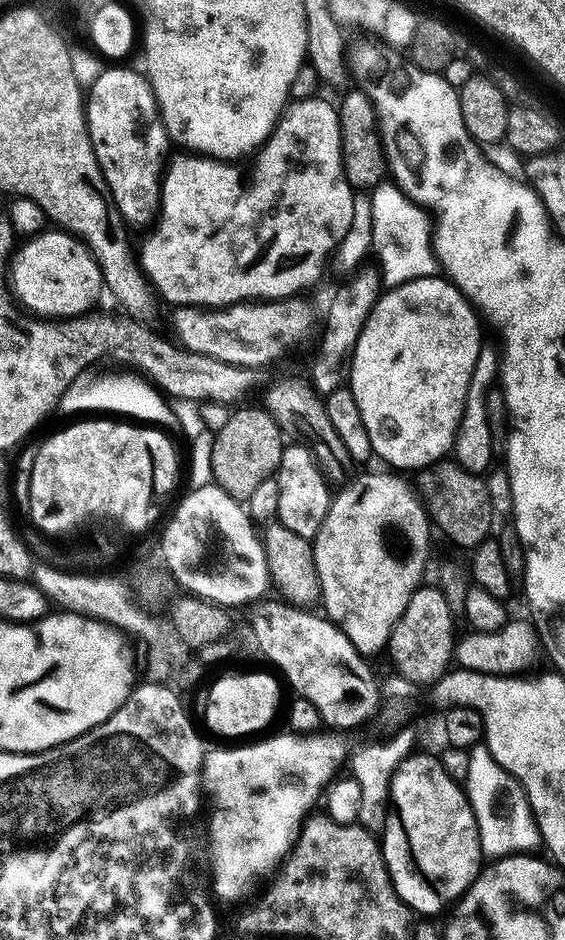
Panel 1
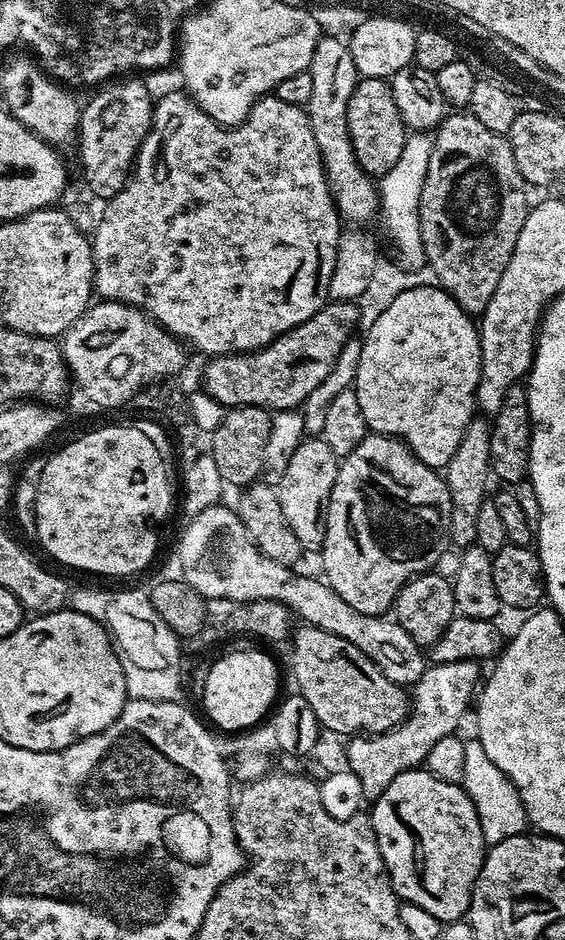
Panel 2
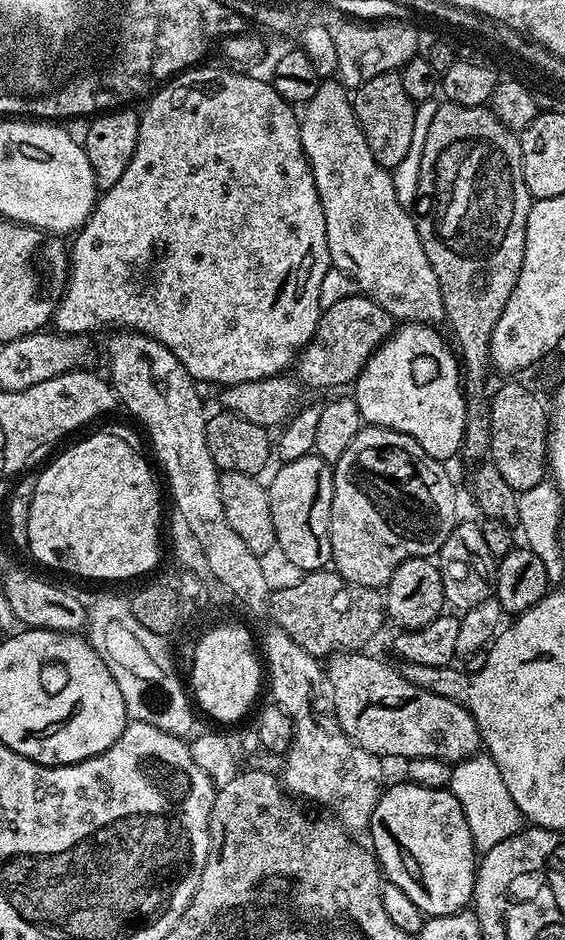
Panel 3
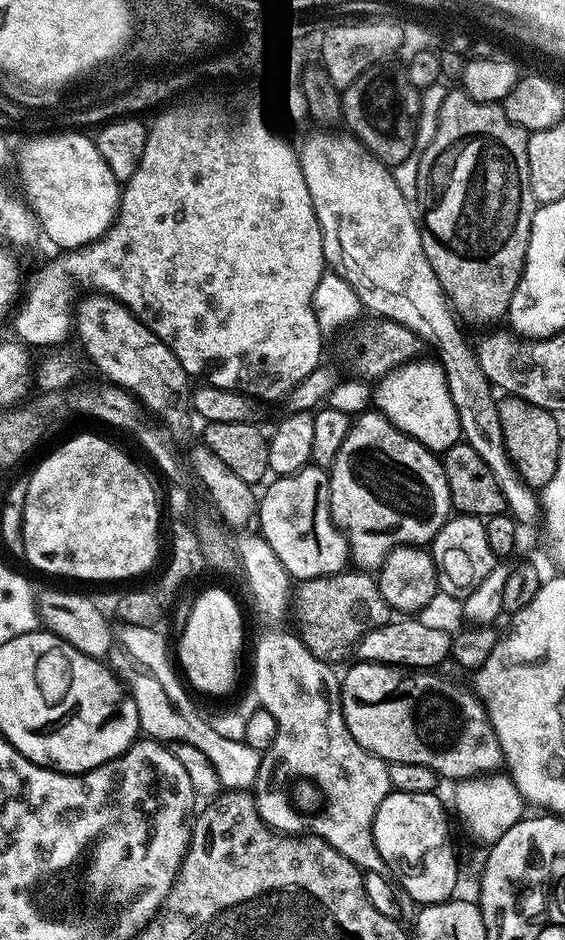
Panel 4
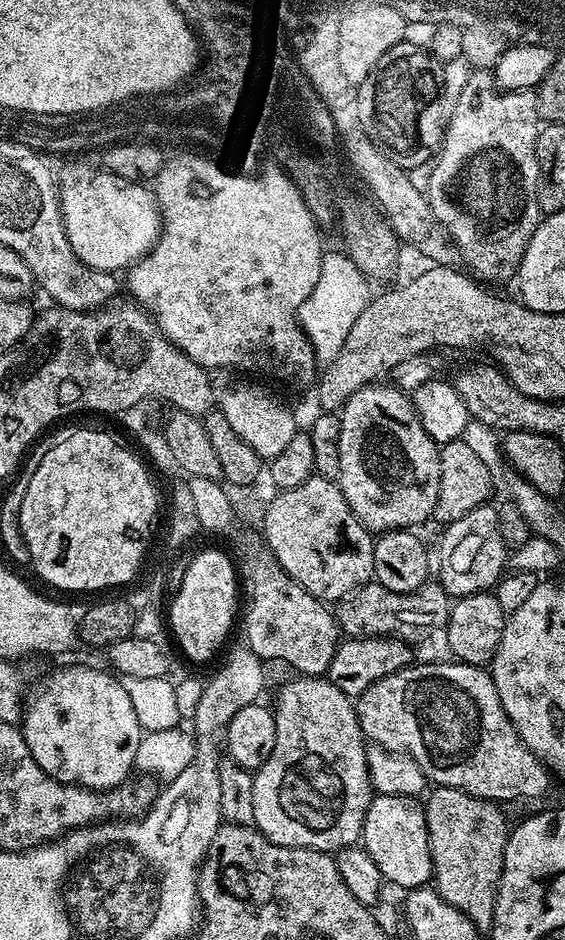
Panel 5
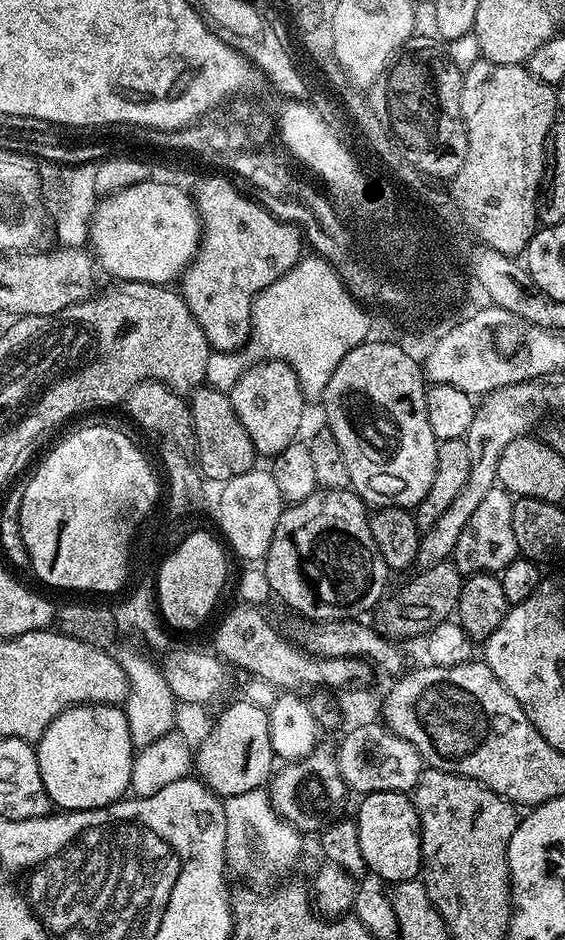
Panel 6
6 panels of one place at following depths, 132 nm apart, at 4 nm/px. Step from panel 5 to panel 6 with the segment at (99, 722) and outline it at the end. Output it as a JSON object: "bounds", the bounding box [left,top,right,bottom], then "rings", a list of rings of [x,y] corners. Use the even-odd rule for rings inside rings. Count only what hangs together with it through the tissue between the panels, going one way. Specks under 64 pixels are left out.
{"bounds":[35,704,134,812],"rings":[[[79,704],[77,708],[67,708],[58,714],[58,718],[54,718],[54,722],[50,722],[50,726],[46,726],[35,750],[42,786],[57,809],[86,812],[93,808],[106,808],[129,791],[134,747],[123,707],[115,704]]]}

